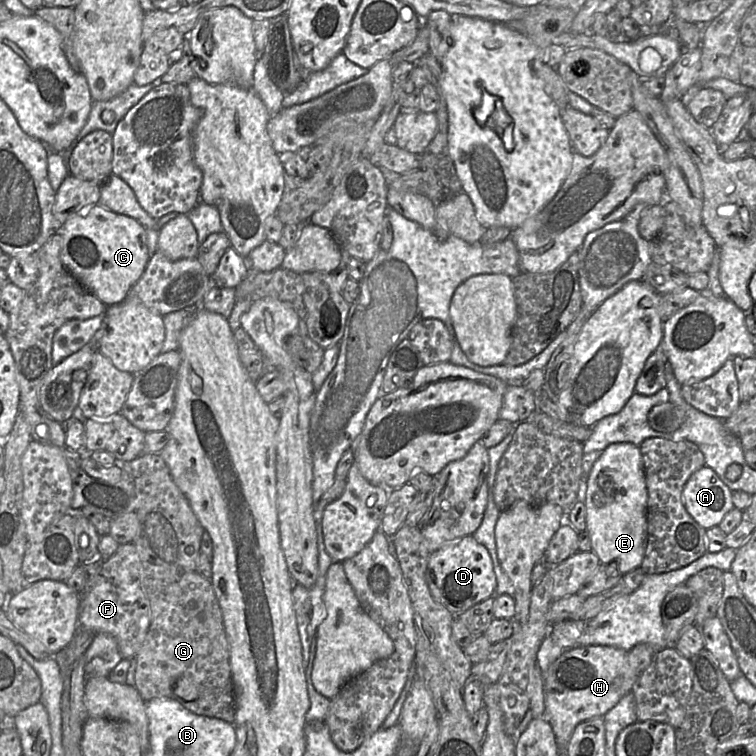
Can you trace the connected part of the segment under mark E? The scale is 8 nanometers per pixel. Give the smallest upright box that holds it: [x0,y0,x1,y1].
[586,442,647,575]

